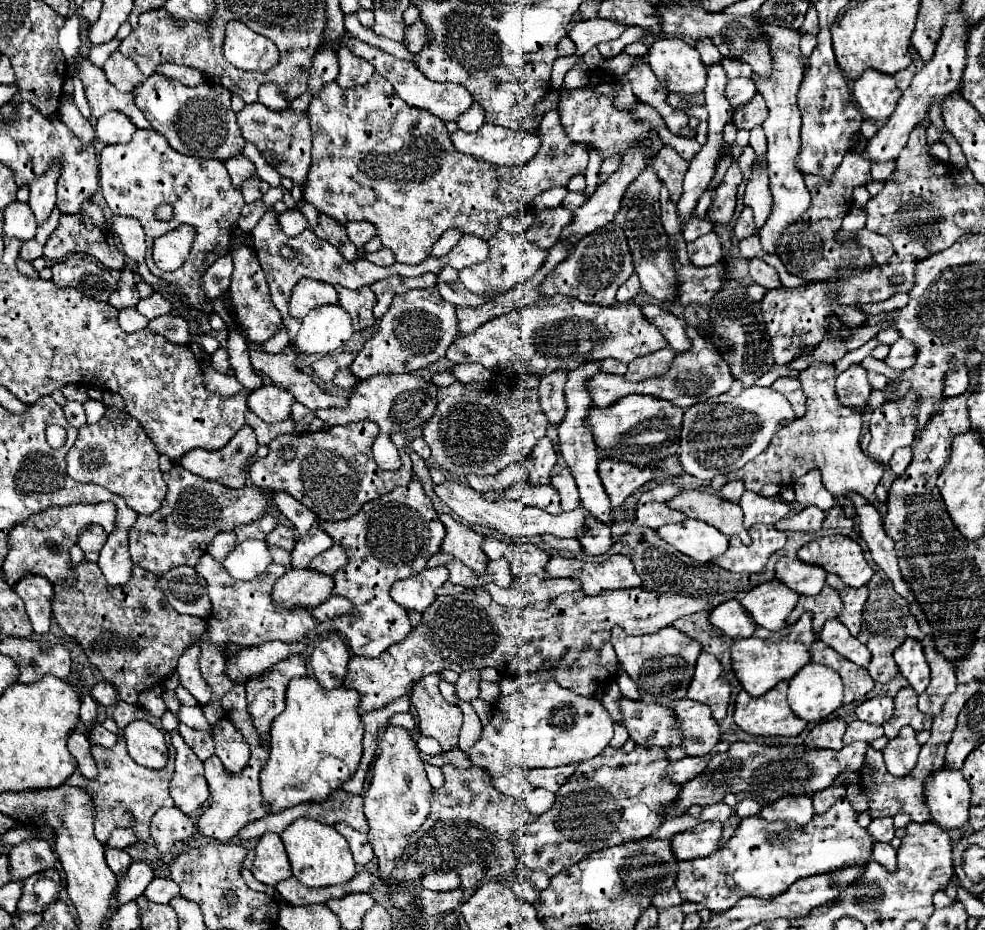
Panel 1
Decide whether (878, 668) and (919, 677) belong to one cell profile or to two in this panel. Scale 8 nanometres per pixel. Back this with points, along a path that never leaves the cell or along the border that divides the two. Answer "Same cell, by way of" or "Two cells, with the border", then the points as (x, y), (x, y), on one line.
Two cells, with the border (899, 674), (899, 668), (897, 667), (896, 661), (894, 660), (894, 652), (898, 649), (898, 646), (902, 645), (903, 641)

